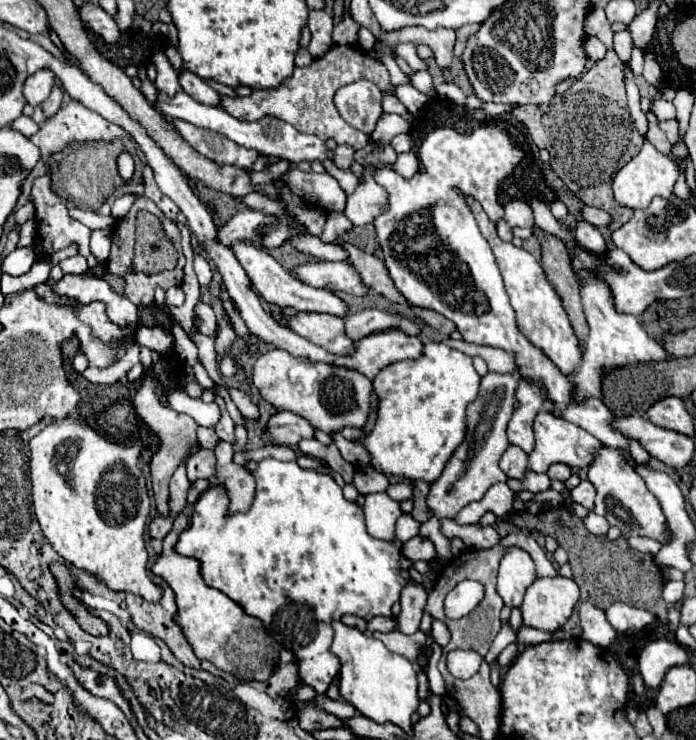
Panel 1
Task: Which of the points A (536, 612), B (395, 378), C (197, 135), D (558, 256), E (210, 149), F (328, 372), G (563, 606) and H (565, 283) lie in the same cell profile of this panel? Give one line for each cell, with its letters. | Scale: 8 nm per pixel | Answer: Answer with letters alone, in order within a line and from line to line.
A G
B
C E
D H
F

